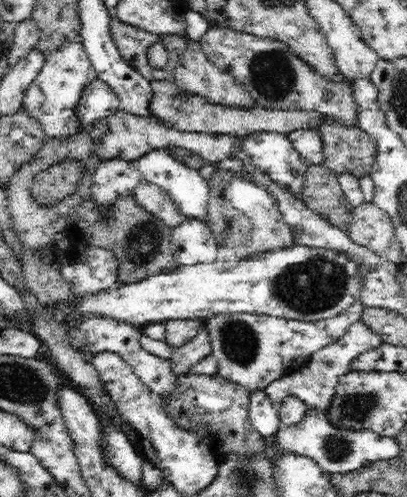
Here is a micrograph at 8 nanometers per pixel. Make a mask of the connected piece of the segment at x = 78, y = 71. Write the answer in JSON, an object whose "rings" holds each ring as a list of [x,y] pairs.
{"rings":[[[70,40],[60,49],[45,56],[44,66],[36,78],[27,86],[23,96],[25,108],[41,124],[41,129],[52,139],[70,139],[80,135],[84,125],[77,117],[77,106],[81,102],[85,86],[97,78],[97,72],[90,62],[85,45]]]}

